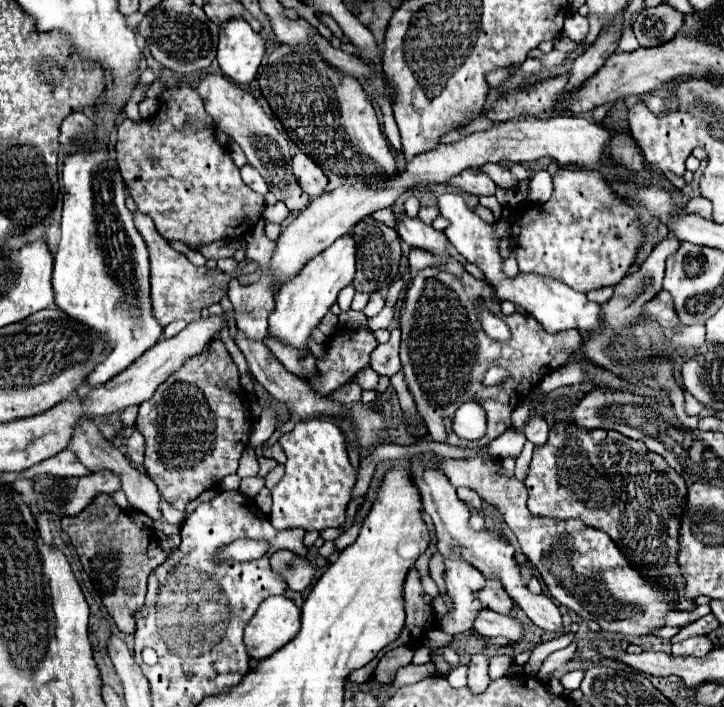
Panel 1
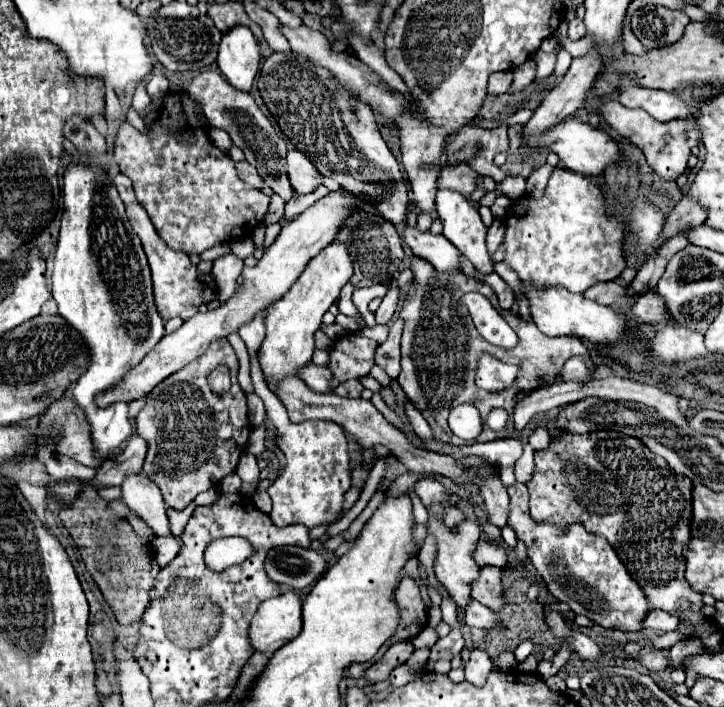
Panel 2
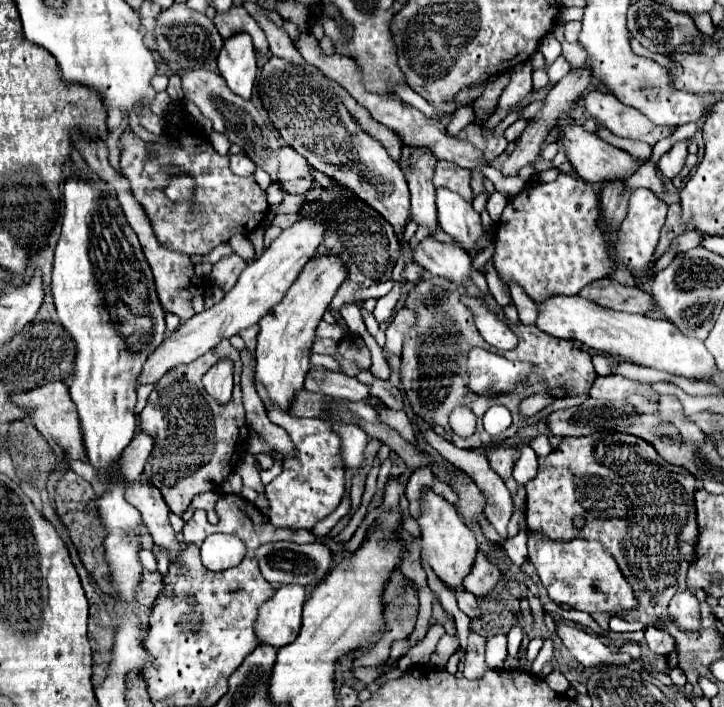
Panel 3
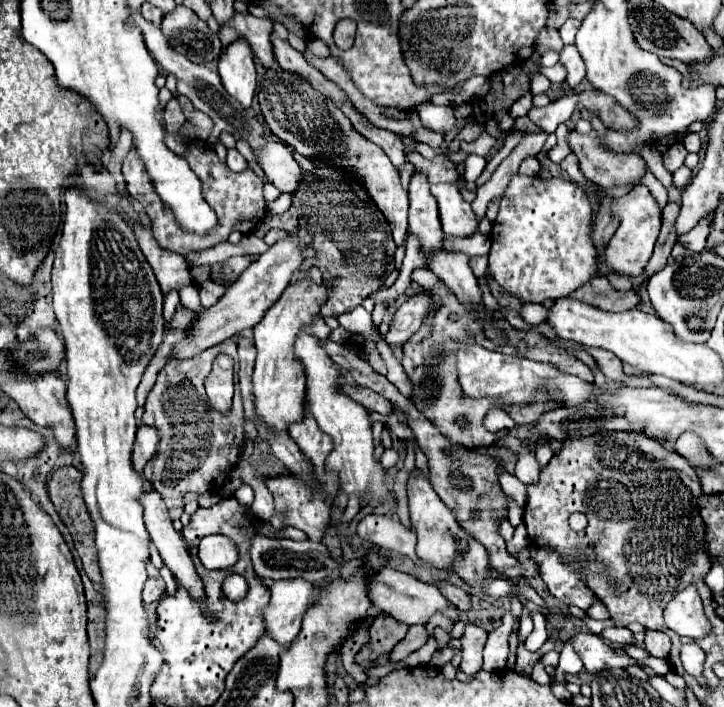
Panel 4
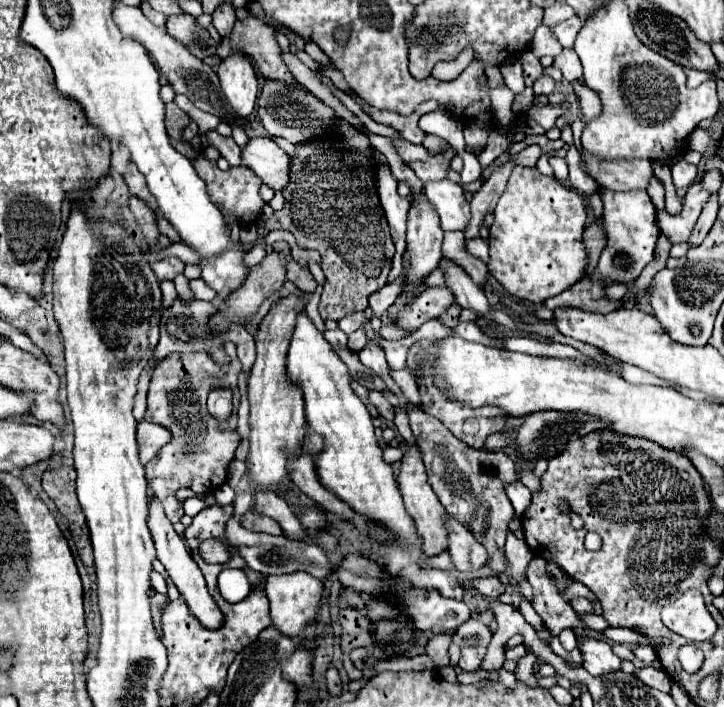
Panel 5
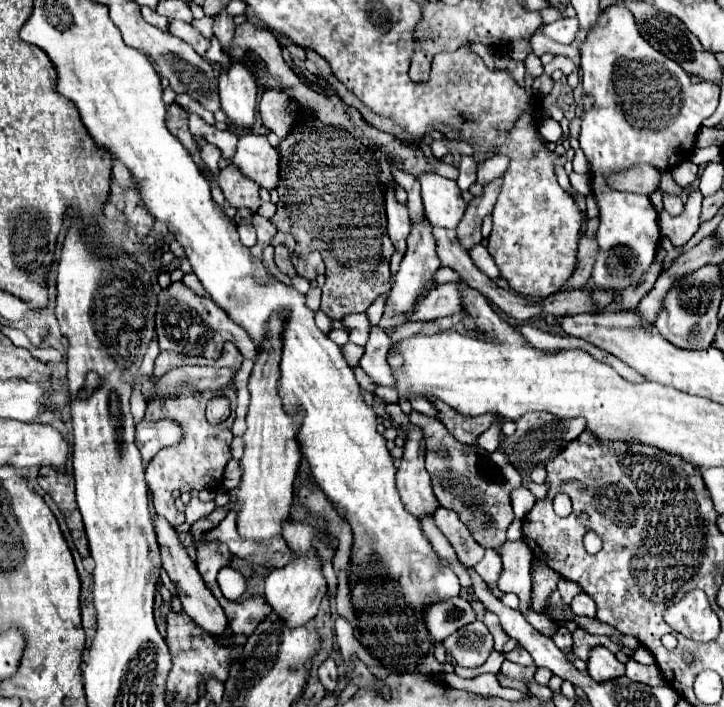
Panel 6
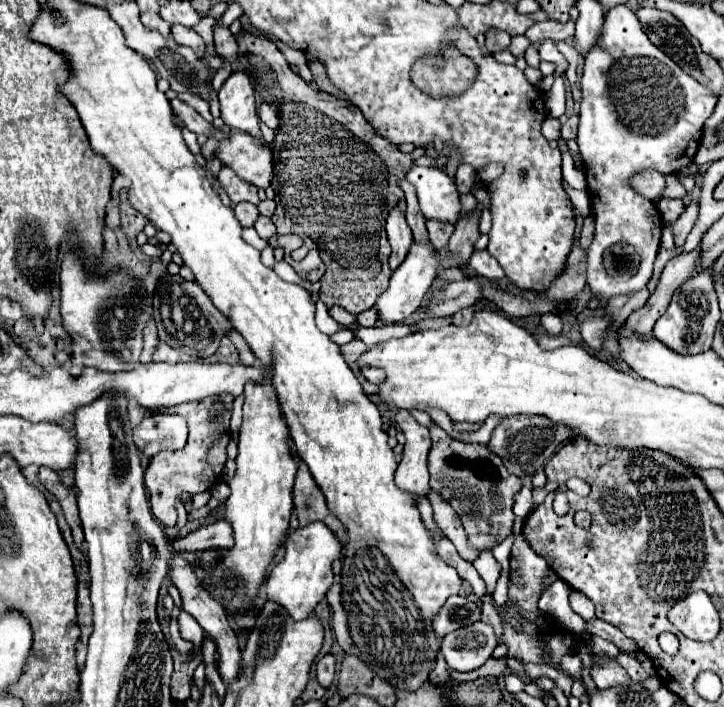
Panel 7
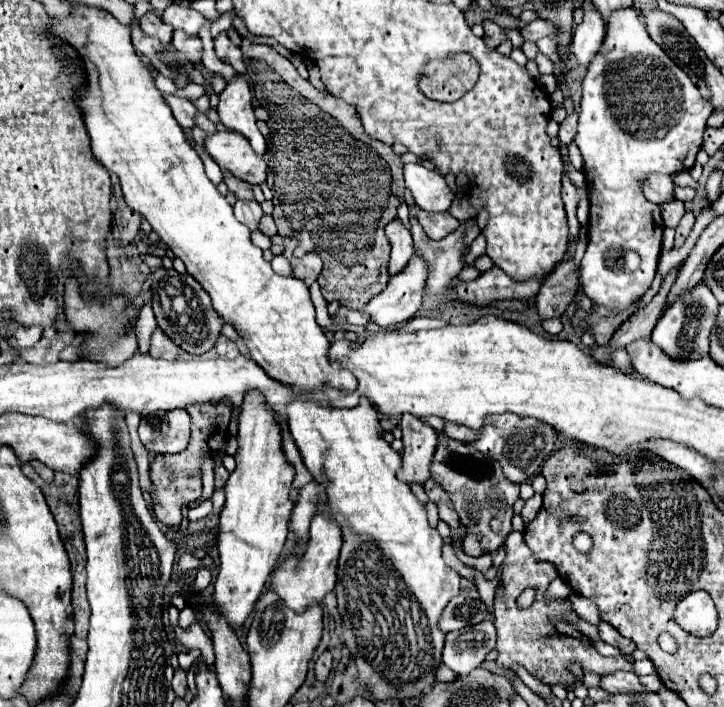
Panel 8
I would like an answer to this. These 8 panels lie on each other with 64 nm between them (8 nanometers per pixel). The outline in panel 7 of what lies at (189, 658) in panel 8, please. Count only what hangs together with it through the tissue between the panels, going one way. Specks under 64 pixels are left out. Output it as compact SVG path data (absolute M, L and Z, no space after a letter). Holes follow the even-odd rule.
M181 610L177 622L181 637L184 637L186 640L192 642L195 645L195 651L193 653L194 656L199 655L200 645L204 637L203 629L197 621L184 610Z

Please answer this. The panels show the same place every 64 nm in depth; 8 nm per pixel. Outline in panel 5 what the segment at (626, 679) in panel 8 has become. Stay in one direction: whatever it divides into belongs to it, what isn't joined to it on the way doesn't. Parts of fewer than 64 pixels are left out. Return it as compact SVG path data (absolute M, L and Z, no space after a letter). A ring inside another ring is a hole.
M588 638L580 646L580 652L584 656L584 668L592 676L602 676L602 674L620 670L620 658L612 652L610 644L604 640Z

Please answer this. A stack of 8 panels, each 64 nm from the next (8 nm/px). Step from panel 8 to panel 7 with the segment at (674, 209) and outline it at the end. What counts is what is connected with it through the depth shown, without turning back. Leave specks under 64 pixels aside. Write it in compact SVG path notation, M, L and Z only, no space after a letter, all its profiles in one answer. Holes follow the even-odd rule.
M661 198L657 208L665 222L674 222L685 210L681 199Z

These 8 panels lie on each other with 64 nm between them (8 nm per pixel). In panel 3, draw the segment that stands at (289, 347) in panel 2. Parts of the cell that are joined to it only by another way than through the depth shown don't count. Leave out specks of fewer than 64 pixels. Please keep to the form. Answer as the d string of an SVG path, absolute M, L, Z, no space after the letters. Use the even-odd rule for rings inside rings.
M322 256L318 260L310 260L282 302L278 302L258 324L260 332L256 346L256 380L264 386L270 404L278 406L284 414L290 414L296 394L304 390L304 378L310 370L310 360L304 356L304 344L314 342L314 330L344 278L346 268L338 258Z

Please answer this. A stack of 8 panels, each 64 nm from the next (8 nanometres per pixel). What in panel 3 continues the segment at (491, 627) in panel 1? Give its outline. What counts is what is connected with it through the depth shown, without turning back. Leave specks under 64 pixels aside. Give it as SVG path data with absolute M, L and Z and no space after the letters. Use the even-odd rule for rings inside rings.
M460 590L460 592L454 592L454 596L456 596L456 602L460 604L460 610L462 610L466 616L478 618L478 616L482 614L480 608L478 608L478 604L476 604L476 596L474 596L474 594L470 594L470 592L466 592L466 590Z

